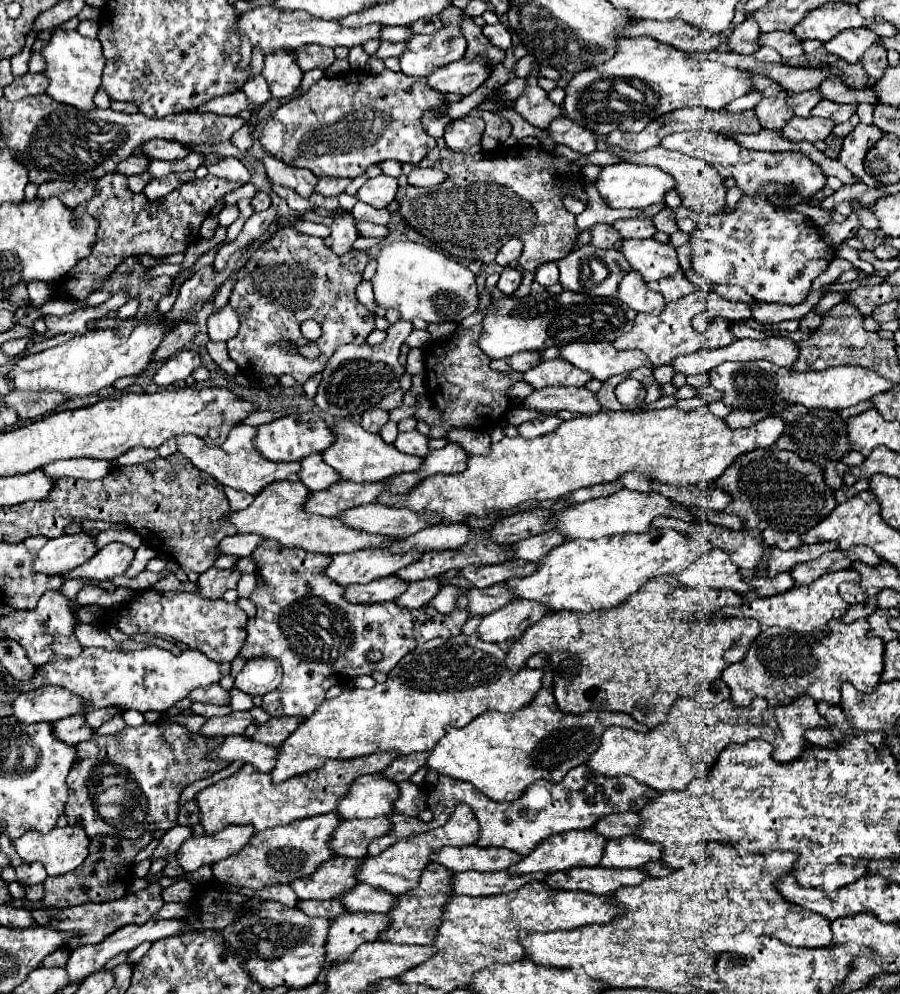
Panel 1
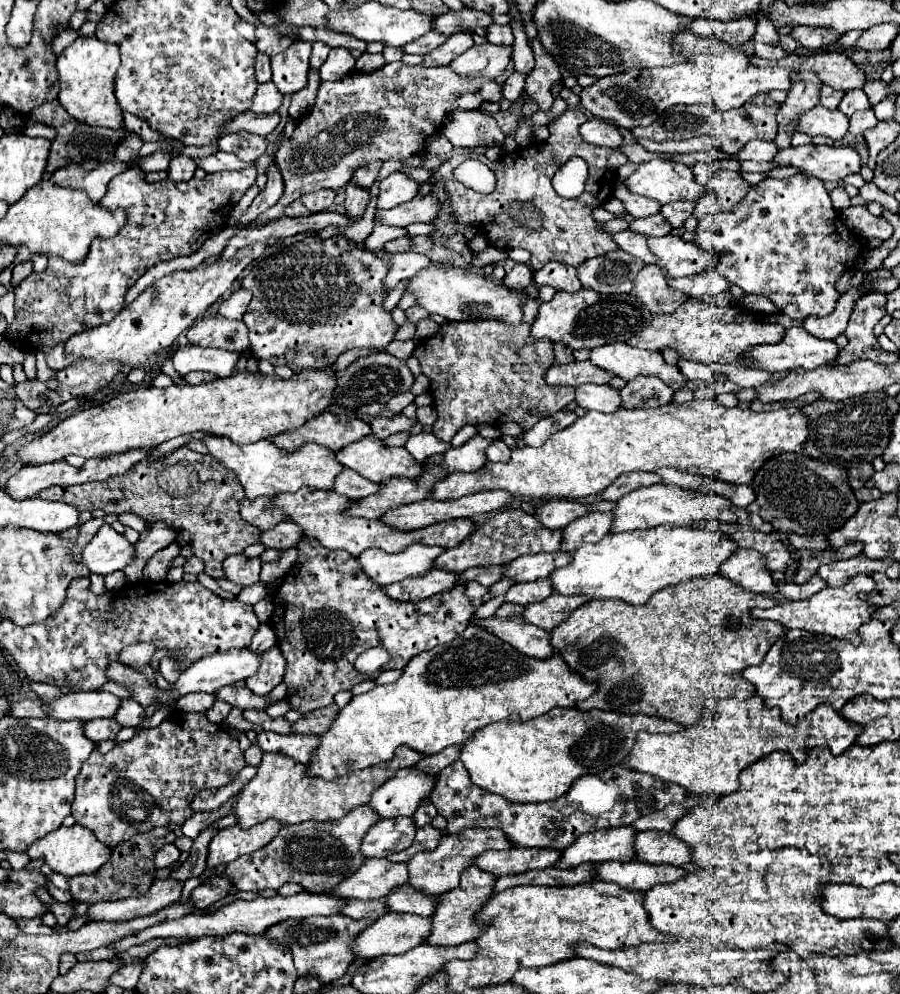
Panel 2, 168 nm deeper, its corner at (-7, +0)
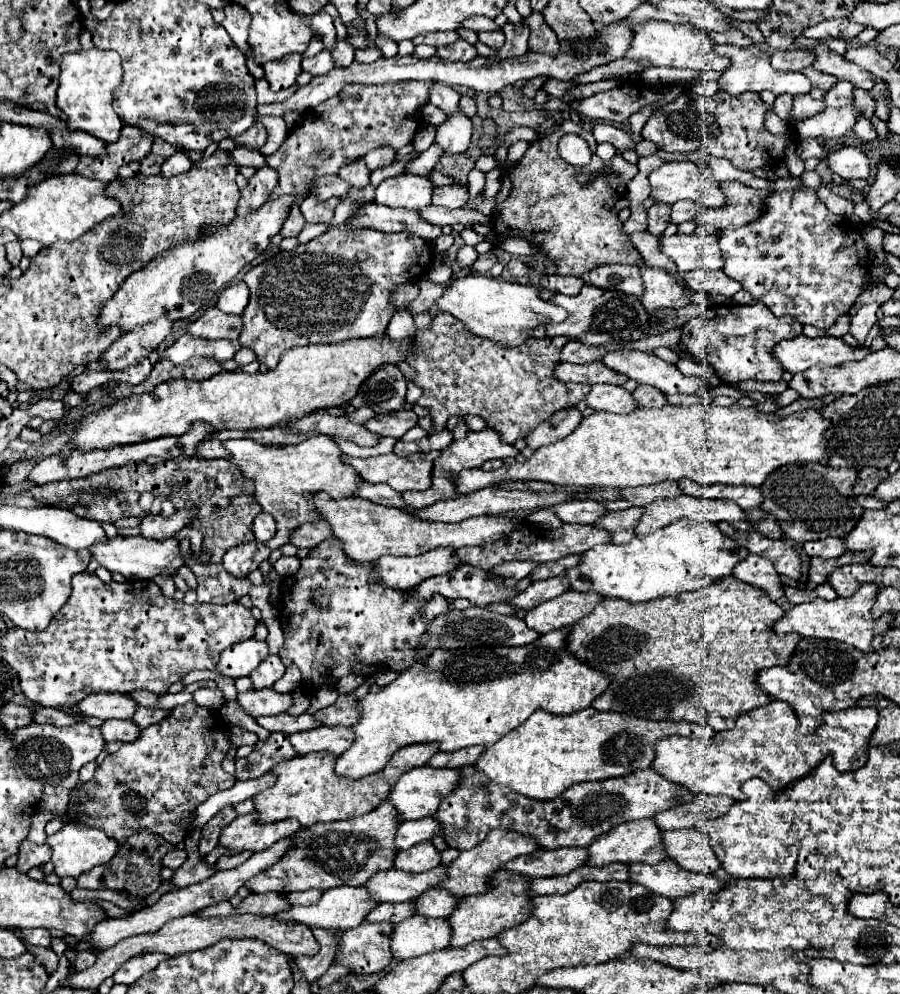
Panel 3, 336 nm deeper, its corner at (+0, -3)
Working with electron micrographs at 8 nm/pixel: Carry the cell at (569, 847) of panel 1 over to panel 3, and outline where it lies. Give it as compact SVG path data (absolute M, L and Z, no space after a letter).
M645 818L645 820L637 820L637 822L625 822L617 828L613 828L609 834L597 838L593 844L587 846L587 850L589 850L587 864L591 864L591 866L607 866L613 862L657 864L657 862L667 858L665 844L663 844L663 830L655 824L653 818Z

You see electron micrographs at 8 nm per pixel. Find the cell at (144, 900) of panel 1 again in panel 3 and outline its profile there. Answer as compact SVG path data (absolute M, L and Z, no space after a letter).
M201 828L191 830L185 836L187 860L185 860L185 864L181 868L175 870L175 876L171 880L175 884L175 888L185 888L185 886L203 882L205 878L209 878L209 876L213 876L217 872L217 866L209 866L205 862L205 858L199 854L199 838L201 838Z

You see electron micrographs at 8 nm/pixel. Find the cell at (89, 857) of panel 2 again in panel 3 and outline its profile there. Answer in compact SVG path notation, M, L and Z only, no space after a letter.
M67 822L59 832L55 832L53 836L47 838L47 844L53 848L53 864L55 864L55 874L59 878L65 876L81 876L83 872L89 872L91 868L99 866L99 864L107 864L119 850L119 844L115 840L111 840L105 832L97 830L97 828L89 828L87 824L77 824L77 822Z

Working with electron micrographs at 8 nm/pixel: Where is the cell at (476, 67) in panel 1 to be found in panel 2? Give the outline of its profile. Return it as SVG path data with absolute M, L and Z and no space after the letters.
M482 43L482 45L474 45L472 49L456 57L450 69L464 79L484 77L494 81L506 71L510 63L510 55L512 55L512 47L496 47L492 43Z

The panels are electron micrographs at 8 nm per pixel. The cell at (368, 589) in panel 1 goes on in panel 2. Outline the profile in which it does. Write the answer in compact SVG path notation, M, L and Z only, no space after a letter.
M432 569L422 577L408 577L404 581L382 587L390 599L396 601L422 601L434 593L442 593L454 587L456 573L444 573L442 569Z

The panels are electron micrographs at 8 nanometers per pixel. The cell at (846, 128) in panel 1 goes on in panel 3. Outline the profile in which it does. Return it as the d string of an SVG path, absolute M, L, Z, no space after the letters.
M861 118L857 120L857 124L853 126L853 132L861 138L861 140L875 140L877 138L877 132L875 132L875 126L871 124L869 118Z

